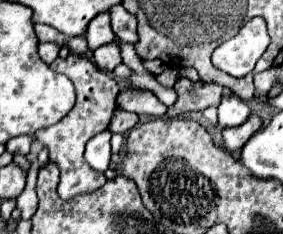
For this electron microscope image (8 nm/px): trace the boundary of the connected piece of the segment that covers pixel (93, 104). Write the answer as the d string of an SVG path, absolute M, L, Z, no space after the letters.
M70 53L66 59L56 59L50 65L56 73L66 75L74 87L76 87L76 105L72 107L72 111L58 121L52 127L40 129L34 139L38 143L42 143L48 149L48 157L54 165L58 165L60 169L60 181L58 181L58 195L62 201L70 201L72 197L84 195L84 193L92 193L98 187L104 185L106 175L94 171L86 161L84 161L84 147L86 143L100 131L106 131L112 123L114 111L116 111L116 95L120 91L118 83L112 79L112 75L104 73L102 69L98 69L88 57L84 55L76 55Z

